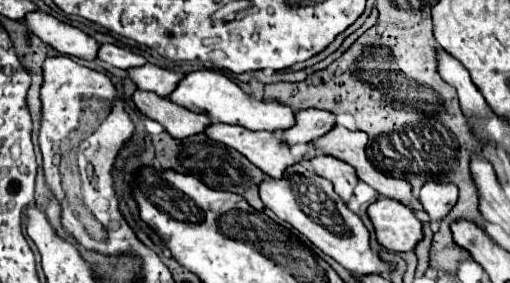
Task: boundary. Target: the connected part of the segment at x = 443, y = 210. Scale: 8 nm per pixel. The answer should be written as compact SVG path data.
M426 182L420 190L420 202L430 222L440 222L448 216L458 200L458 190L454 184L438 184Z

